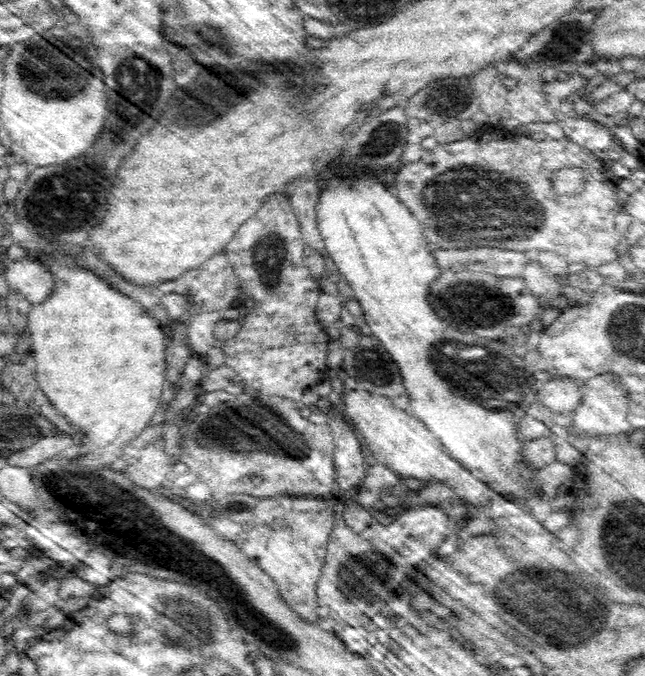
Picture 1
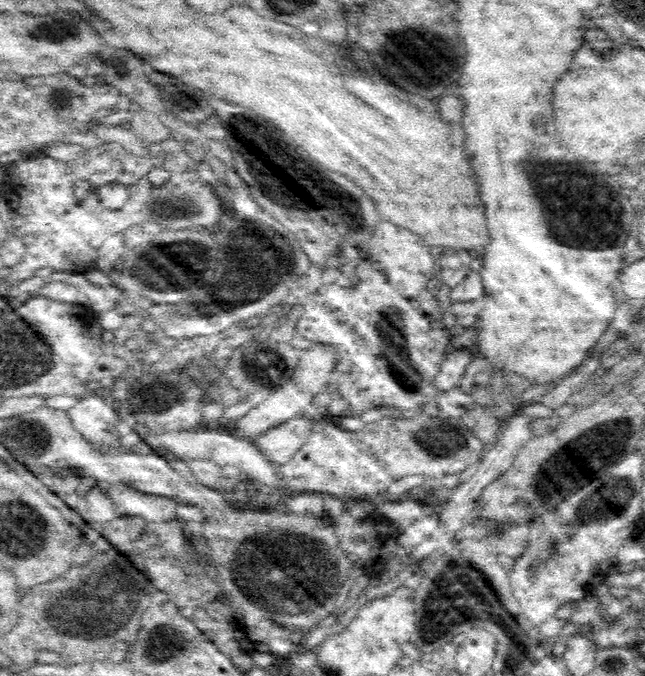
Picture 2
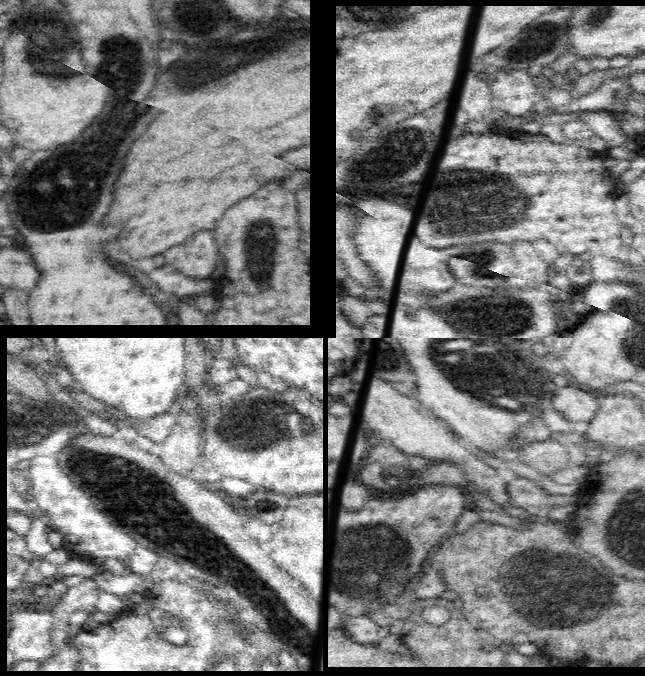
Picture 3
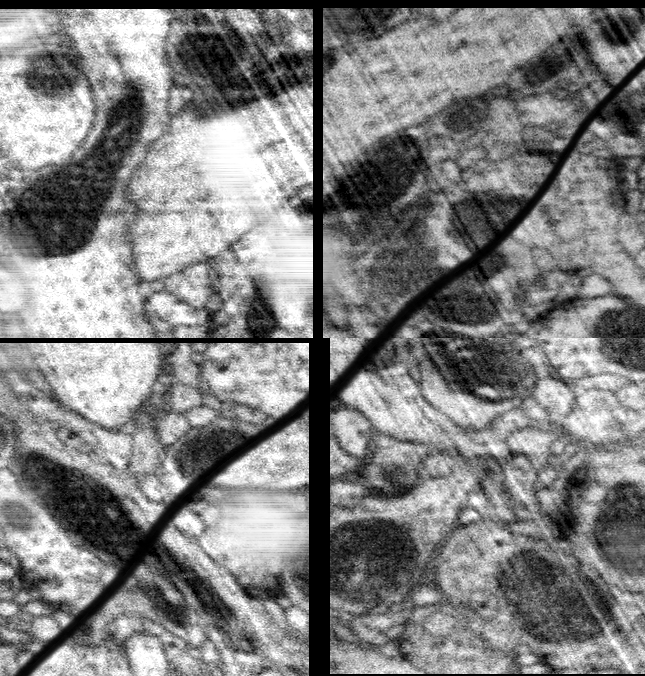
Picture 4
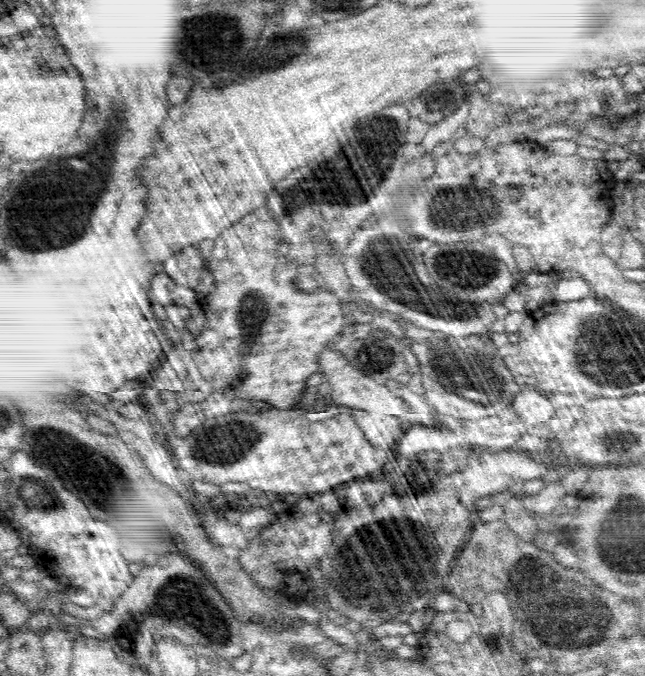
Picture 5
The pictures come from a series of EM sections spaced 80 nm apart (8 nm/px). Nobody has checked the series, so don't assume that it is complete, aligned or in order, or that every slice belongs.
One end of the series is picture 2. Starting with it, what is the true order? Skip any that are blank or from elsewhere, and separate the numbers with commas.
2, 5, 4, 3, 1

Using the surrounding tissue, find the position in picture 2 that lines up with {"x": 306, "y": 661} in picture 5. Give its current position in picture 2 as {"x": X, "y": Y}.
{"x": 356, "y": 657}

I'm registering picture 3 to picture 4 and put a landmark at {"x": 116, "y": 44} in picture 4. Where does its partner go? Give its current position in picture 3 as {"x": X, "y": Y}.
{"x": 105, "y": 10}

